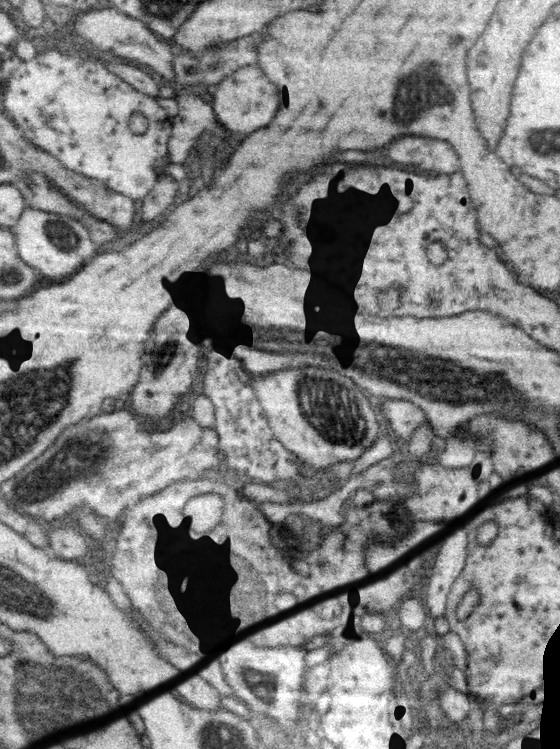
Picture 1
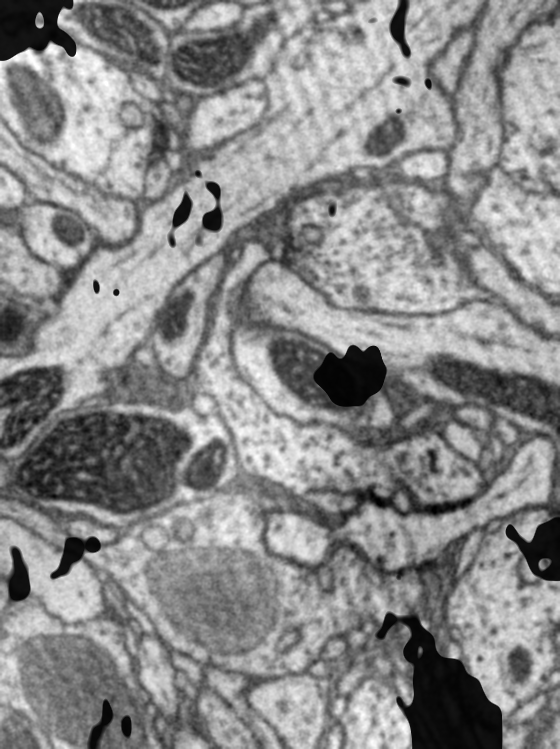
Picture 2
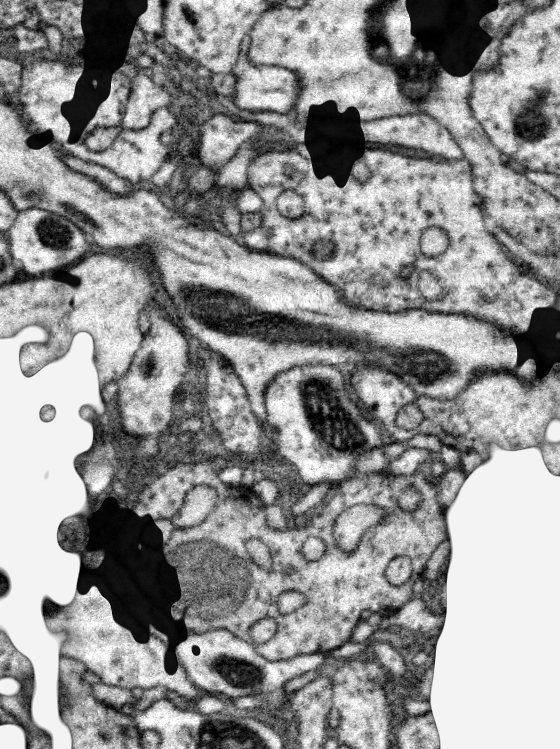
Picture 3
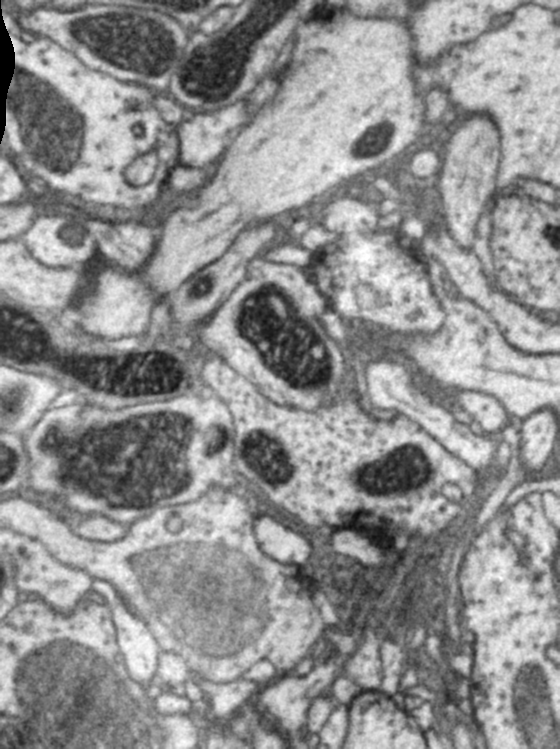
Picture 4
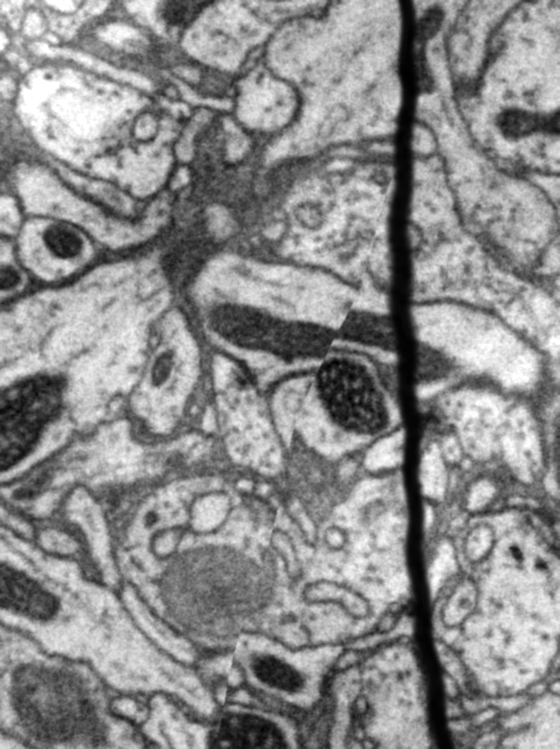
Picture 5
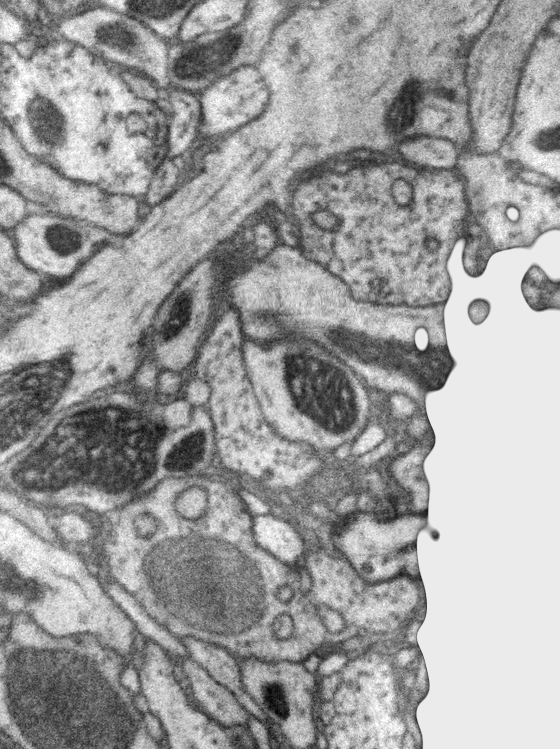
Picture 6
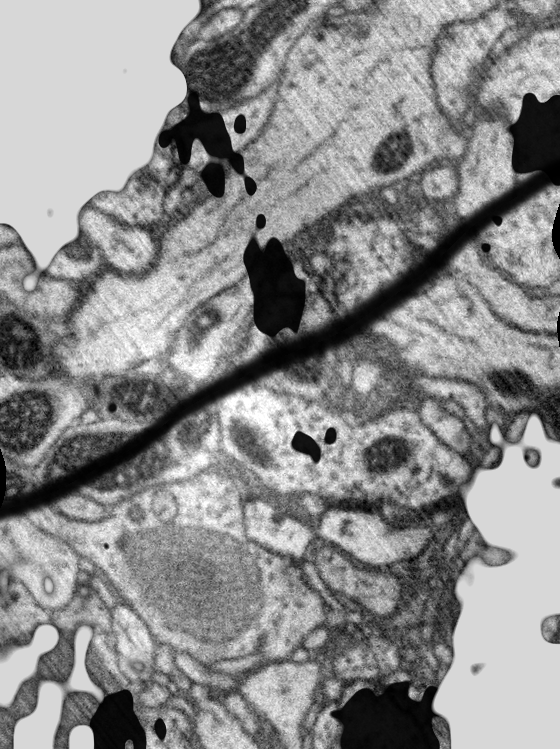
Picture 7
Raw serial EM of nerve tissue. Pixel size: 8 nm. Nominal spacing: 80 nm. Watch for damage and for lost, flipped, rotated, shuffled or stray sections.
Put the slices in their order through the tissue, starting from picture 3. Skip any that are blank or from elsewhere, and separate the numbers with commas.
3, 5, 1, 6, 2, 7, 4

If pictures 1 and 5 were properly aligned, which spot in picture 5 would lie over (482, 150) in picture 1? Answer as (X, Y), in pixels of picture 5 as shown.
(458, 136)

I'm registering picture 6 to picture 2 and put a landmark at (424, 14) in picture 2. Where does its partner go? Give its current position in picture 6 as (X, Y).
(433, 2)

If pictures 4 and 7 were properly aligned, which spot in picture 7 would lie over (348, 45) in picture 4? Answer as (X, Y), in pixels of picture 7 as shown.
(355, 56)

